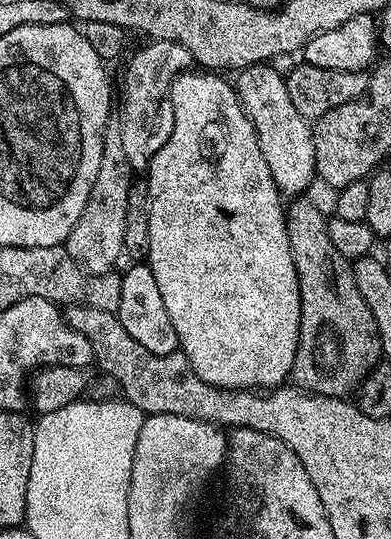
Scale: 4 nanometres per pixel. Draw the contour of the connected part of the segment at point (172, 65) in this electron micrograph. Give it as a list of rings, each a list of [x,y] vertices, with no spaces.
[[[154,40],[145,43],[145,48],[141,52],[136,52],[132,56],[132,61],[128,64],[128,69],[124,72],[124,112],[128,115],[127,132],[124,137],[126,154],[133,169],[147,169],[150,159],[150,147],[148,139],[152,132],[148,127],[152,124],[152,119],[156,116],[156,111],[160,108],[160,103],[165,103],[170,89],[178,76],[183,76],[185,72],[193,67],[192,55],[180,44],[175,44],[169,40]]]

